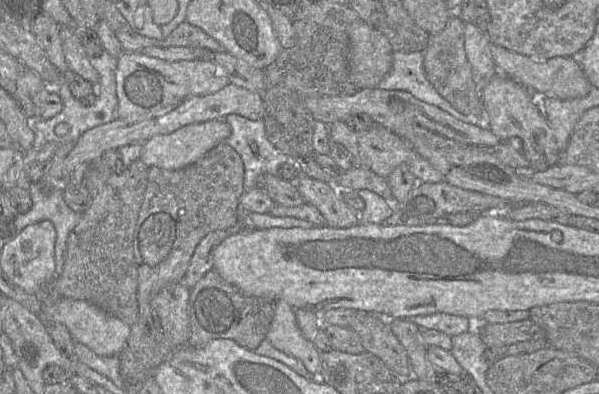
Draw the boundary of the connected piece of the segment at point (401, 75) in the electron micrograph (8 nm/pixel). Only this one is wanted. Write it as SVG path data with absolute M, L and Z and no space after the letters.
M424 51L394 52L392 69L379 83L378 88L407 91L418 100L435 105L458 120L477 125L480 116L460 113L436 91L426 77L423 63Z

